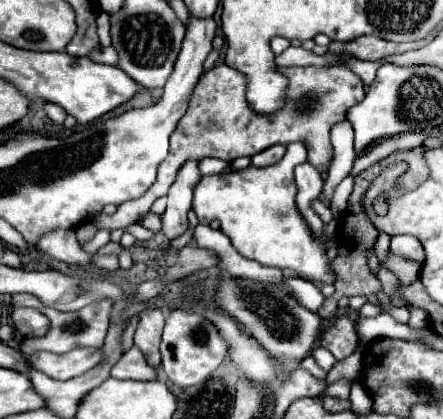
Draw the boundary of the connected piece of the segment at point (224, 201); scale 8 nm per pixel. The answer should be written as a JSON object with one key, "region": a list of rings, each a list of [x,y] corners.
{"region":[[[296,142],[288,144],[288,150],[278,164],[266,168],[248,166],[240,172],[232,170],[226,176],[204,176],[194,188],[192,210],[196,212],[200,224],[220,220],[220,230],[232,240],[232,246],[242,256],[256,260],[264,266],[292,268],[308,280],[332,284],[334,274],[328,266],[330,262],[326,258],[324,240],[312,236],[294,202],[298,192],[294,180],[294,166],[306,160],[306,148],[300,142]]]}

